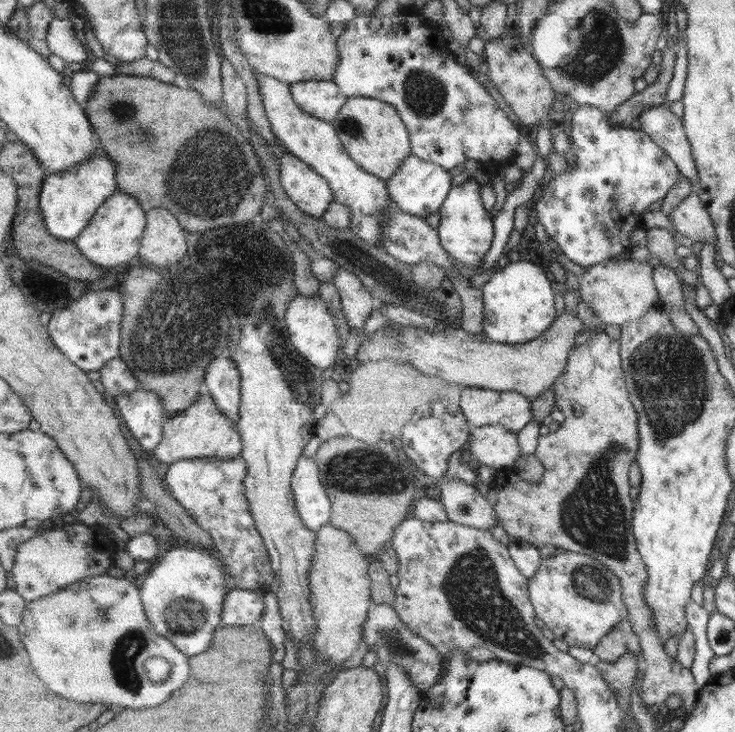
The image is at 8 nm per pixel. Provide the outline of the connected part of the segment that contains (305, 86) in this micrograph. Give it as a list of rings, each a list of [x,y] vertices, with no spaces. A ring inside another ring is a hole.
[[[315,80],[296,82],[290,86],[295,103],[317,118],[333,123],[348,97],[333,81]]]

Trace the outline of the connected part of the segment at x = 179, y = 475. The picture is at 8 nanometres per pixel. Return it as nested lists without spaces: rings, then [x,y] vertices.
[[[241,457],[183,459],[169,465],[166,482],[169,491],[188,514],[213,538],[215,548],[231,571],[237,589],[274,590],[275,569],[261,533],[251,513],[246,489],[246,460]]]

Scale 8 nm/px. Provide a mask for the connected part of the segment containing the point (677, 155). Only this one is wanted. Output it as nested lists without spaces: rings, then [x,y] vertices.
[[[665,105],[645,108],[645,112],[639,113],[636,119],[637,127],[669,156],[678,173],[691,184],[698,184],[697,170],[693,166],[681,121]]]

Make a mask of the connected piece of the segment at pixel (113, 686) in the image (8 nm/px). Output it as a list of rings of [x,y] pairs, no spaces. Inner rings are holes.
[[[113,576],[90,577],[85,581],[75,582],[57,594],[50,594],[39,600],[27,603],[23,622],[18,626],[23,634],[22,642],[26,650],[31,650],[30,658],[35,662],[35,670],[51,690],[63,694],[65,698],[77,702],[105,702],[105,704],[121,704],[125,708],[153,708],[165,704],[175,690],[187,684],[191,668],[190,657],[185,656],[173,642],[163,638],[151,624],[146,607],[142,601],[139,582],[129,582],[125,578]],[[149,658],[167,658],[171,664],[171,676],[163,684],[151,682],[145,670],[145,662]]]

